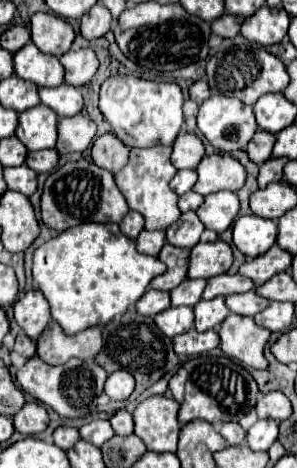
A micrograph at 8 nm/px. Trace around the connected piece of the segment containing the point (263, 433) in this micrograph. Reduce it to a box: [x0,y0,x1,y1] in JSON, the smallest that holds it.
[247,420,279,450]

